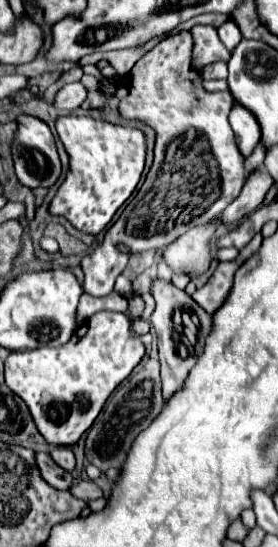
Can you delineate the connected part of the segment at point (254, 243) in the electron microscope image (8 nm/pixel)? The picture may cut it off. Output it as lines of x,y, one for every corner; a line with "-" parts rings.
257,233
257,235
249,241
249,245
239,251
239,257
235,257
233,261
219,263
217,269
213,271
213,275
209,277
209,281
191,295
191,297
195,299
195,303
201,305
209,315
213,315
213,313
225,303
225,299
229,297
229,291
231,291
231,287
233,287
235,271
237,271
253,253
257,253
259,247
261,247
261,235

